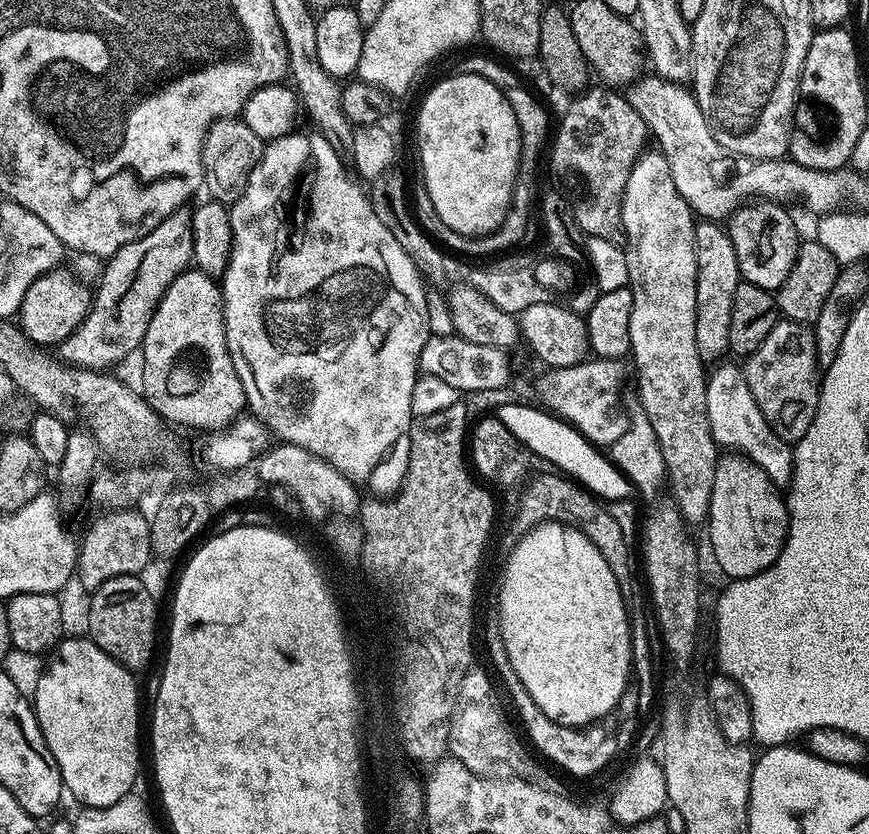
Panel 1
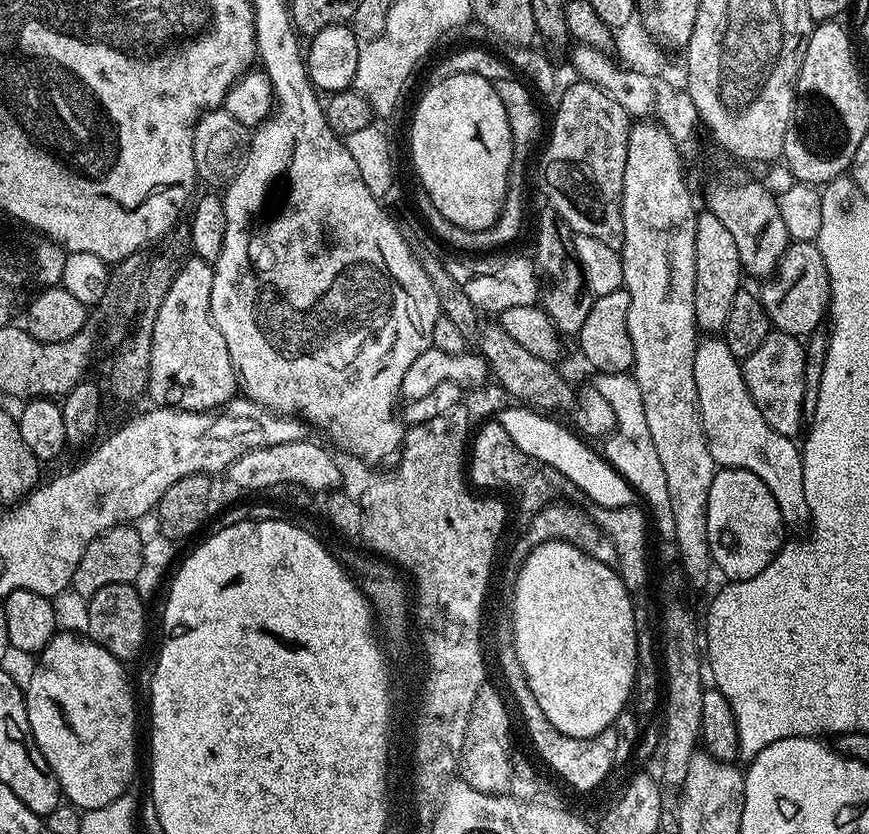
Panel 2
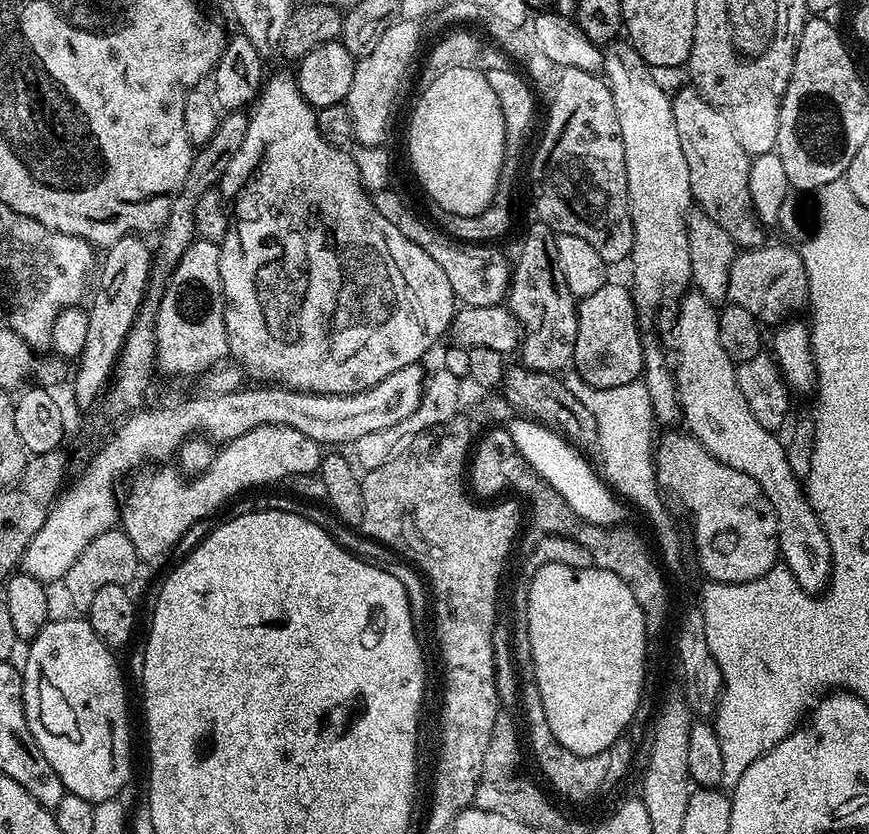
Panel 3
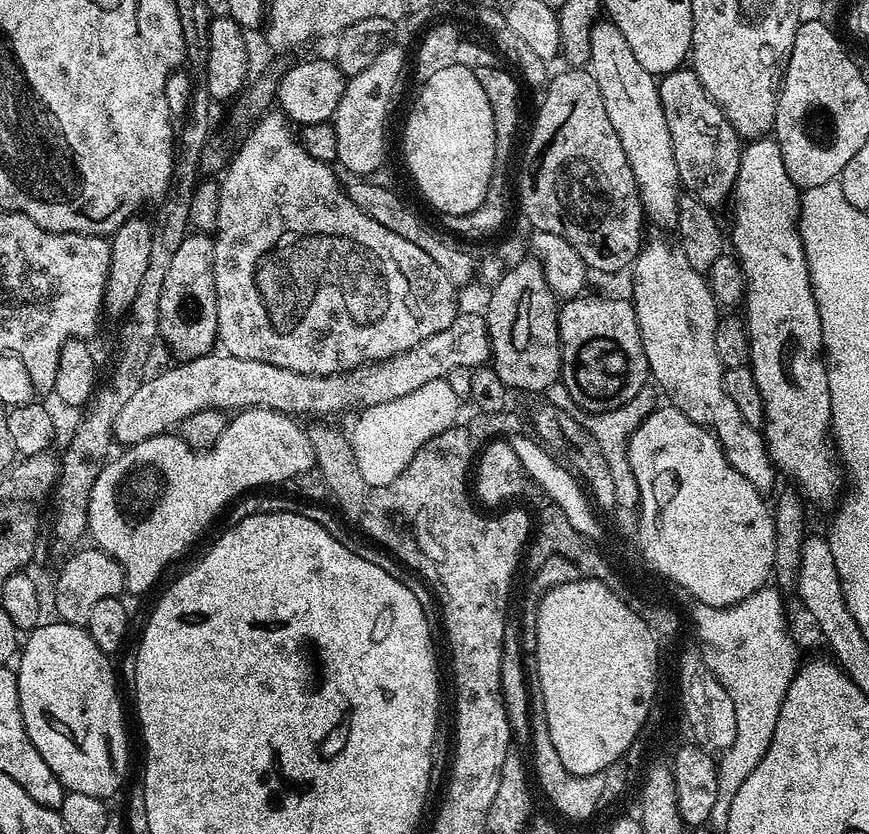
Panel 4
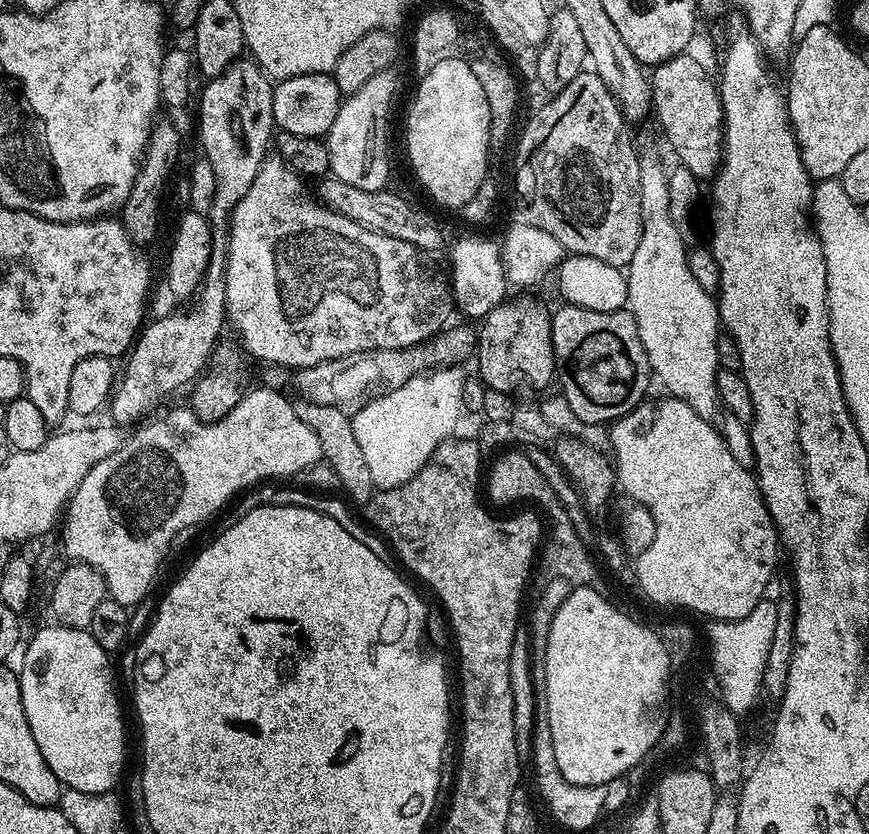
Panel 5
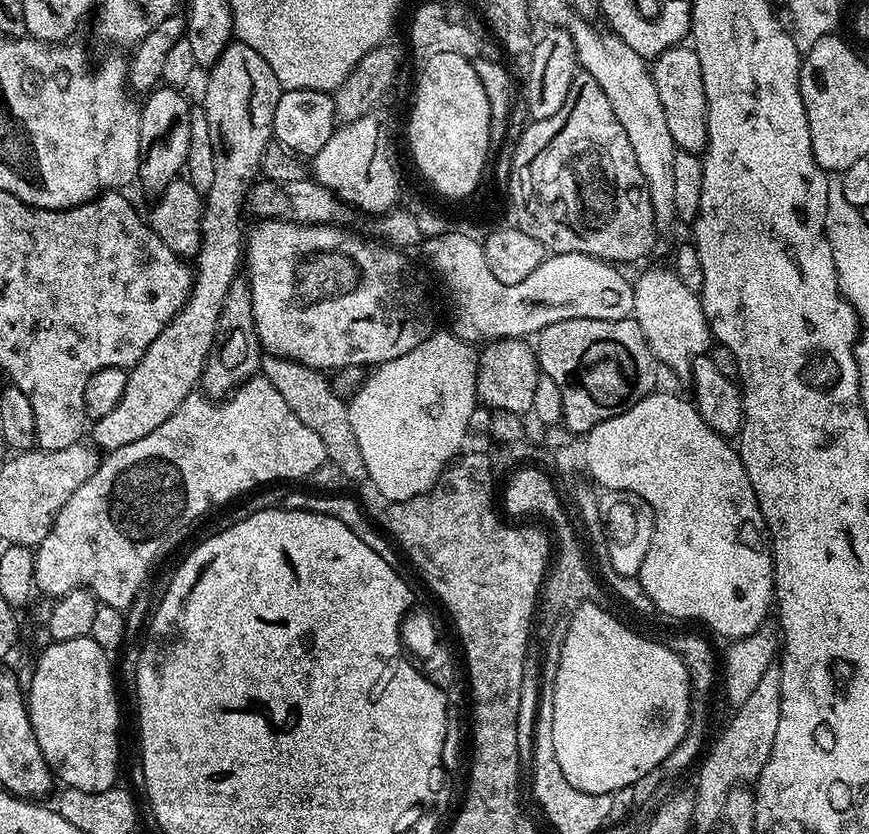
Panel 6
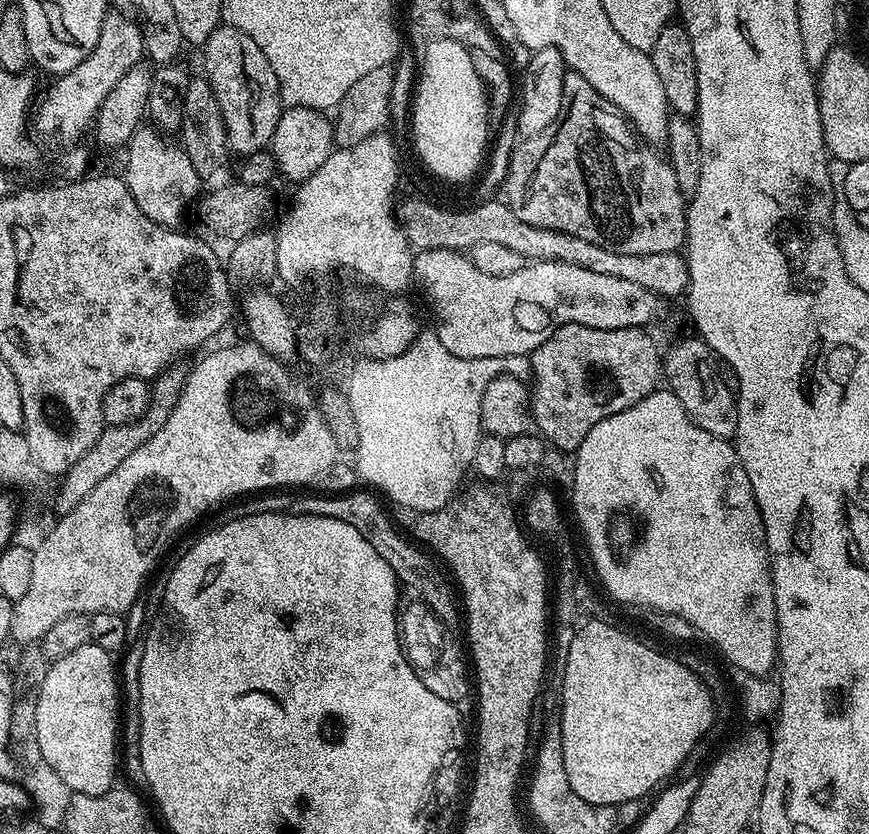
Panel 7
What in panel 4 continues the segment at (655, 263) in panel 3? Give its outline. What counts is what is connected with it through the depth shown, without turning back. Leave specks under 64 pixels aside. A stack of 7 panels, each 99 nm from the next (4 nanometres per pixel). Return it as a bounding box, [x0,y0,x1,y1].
[590,19,682,229]

